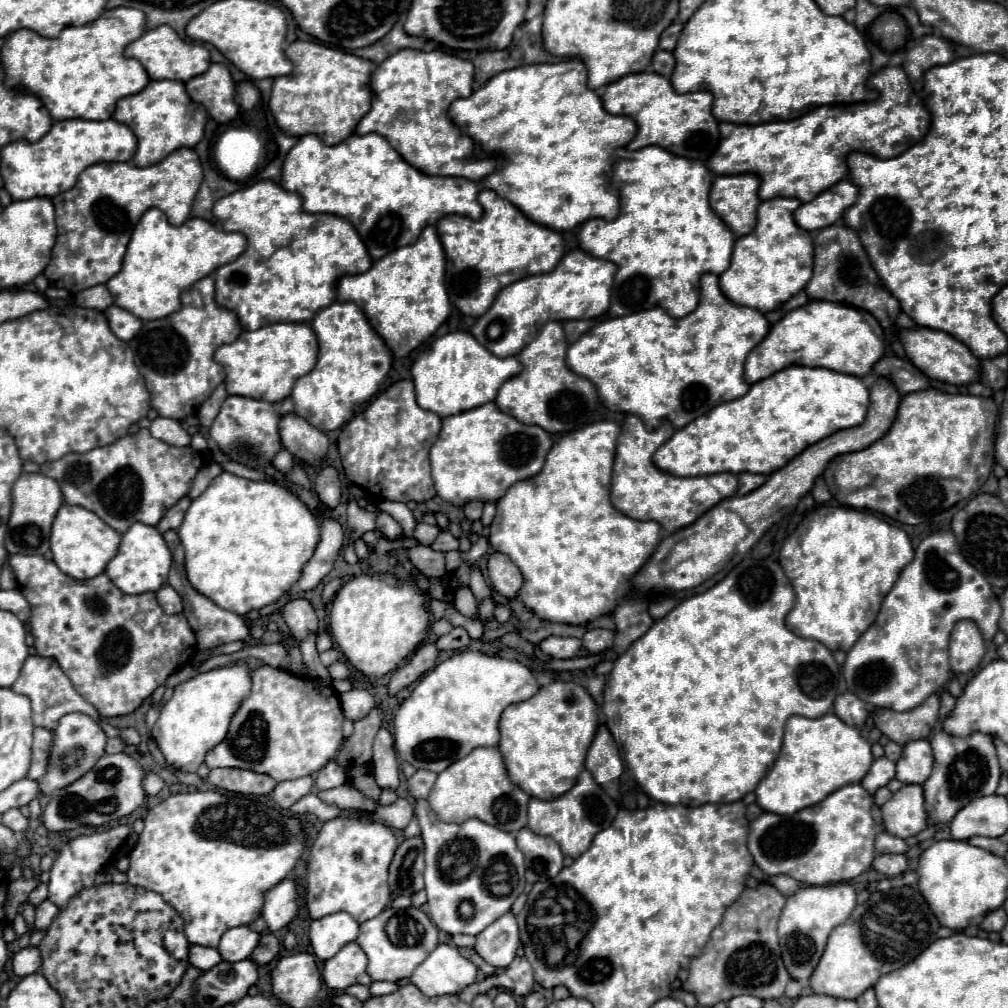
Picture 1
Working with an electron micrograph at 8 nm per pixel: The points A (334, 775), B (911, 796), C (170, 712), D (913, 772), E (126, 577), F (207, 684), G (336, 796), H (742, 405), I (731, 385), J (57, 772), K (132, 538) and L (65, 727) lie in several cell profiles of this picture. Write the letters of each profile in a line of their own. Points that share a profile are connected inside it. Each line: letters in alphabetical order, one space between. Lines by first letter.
A
B
C F
D
E K
G
H
I
J L

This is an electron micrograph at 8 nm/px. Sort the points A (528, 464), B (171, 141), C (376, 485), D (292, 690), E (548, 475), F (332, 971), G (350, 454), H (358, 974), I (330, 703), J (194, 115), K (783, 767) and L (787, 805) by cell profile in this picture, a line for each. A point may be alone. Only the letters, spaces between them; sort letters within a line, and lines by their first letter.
A
B J
C G
D I
E
F H
K L

